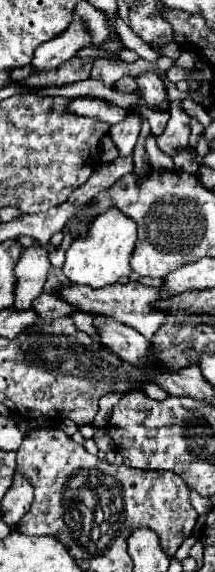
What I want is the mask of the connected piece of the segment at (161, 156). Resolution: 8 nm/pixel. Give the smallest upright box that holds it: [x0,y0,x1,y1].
[146,138,176,172]

